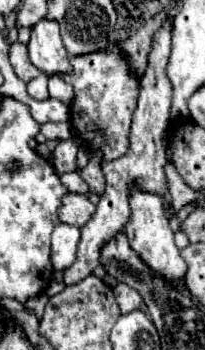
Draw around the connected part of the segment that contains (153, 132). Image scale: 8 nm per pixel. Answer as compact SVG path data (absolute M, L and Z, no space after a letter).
M165 25L153 41L153 49L149 53L149 65L145 75L141 77L141 91L139 91L139 105L133 113L131 123L131 145L129 151L113 161L103 161L101 171L105 175L105 191L97 203L97 211L93 213L91 221L81 227L81 241L77 247L77 259L71 267L65 269L65 285L79 283L83 277L91 275L93 269L99 265L99 249L103 241L109 241L119 233L127 217L131 215L129 201L127 201L127 185L131 181L139 181L143 189L151 189L151 193L163 195L167 191L167 177L165 177L165 147L163 147L163 131L169 127L169 111L171 111L171 81L167 77L167 57L171 53L171 25Z

